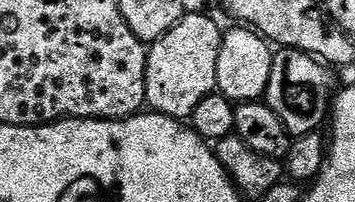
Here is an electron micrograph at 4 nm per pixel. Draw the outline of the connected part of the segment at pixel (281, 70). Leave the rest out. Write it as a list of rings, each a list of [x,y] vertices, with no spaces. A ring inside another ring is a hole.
[[[281,49],[274,54],[271,81],[267,85],[263,99],[283,121],[290,136],[306,135],[312,131],[321,131],[321,122],[328,120],[335,98],[333,87],[334,72],[321,60],[302,51]]]

